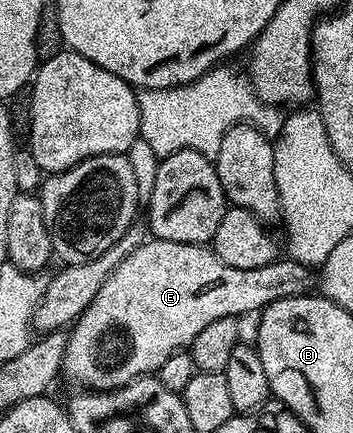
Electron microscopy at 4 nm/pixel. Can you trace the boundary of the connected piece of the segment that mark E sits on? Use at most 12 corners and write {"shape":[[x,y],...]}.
{"shape":[[156,238],[99,286],[61,372],[111,392],[228,316],[312,293],[310,265],[227,266]]}

